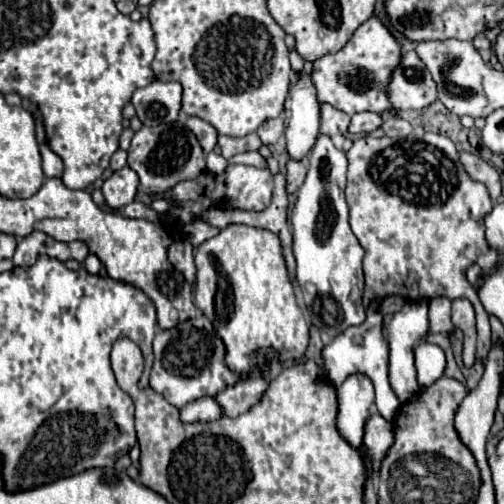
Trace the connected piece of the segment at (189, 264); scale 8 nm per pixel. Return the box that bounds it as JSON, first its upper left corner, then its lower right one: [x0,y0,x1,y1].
[168,241,196,285]

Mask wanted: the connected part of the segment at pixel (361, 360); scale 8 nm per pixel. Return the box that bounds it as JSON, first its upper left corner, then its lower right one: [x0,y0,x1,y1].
[322,301,400,421]

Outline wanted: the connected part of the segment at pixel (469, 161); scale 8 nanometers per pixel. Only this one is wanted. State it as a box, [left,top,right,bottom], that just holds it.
[460,153,500,201]

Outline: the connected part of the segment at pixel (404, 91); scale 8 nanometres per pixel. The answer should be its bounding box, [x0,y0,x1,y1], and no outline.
[388,51,436,109]

